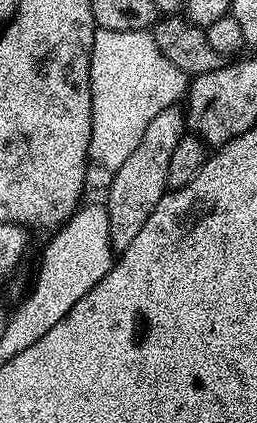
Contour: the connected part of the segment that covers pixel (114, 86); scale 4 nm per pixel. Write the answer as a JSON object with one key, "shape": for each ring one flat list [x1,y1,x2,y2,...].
{"shape":[[97,29,93,34,89,82,93,104,89,155,94,166,102,165,107,171,123,167,123,162,130,157,131,151,139,147,139,139,143,139,143,131,147,131,147,123,151,123,151,119,155,119,159,111,176,104,178,99,184,98,187,93,187,75,179,71,175,63,170,63,163,56,163,51,159,51,159,47,155,47,155,39,148,29,143,31]]}

